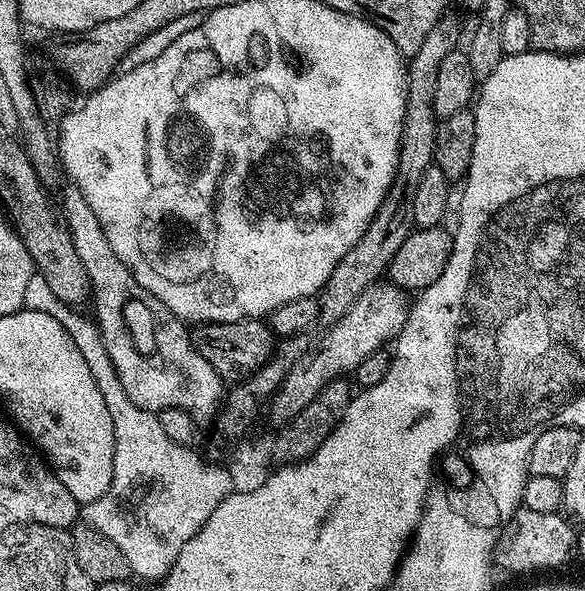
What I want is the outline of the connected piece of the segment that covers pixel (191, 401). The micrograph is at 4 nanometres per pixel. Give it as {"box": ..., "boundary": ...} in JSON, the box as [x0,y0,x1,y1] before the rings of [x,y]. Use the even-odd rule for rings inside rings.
{"box":[58,183,226,422],"boundary":[[[65,183],[64,193],[58,196],[60,215],[64,217],[70,230],[70,238],[74,238],[74,250],[78,254],[86,274],[90,274],[92,287],[91,307],[96,307],[94,323],[100,330],[102,346],[106,346],[106,354],[110,354],[110,362],[118,370],[122,388],[132,402],[151,412],[159,414],[168,407],[181,408],[191,413],[196,422],[211,421],[222,404],[226,392],[225,381],[198,354],[192,345],[192,338],[185,321],[170,312],[167,306],[150,290],[146,290],[130,274],[128,267],[114,254],[114,246],[110,246],[106,238],[106,230],[102,230],[102,222],[94,210],[90,210],[90,202],[86,202],[86,194],[78,190],[74,183]],[[128,300],[144,308],[148,319],[153,320],[152,344],[157,352],[143,352],[132,337],[132,328],[124,315],[128,312]]]}

